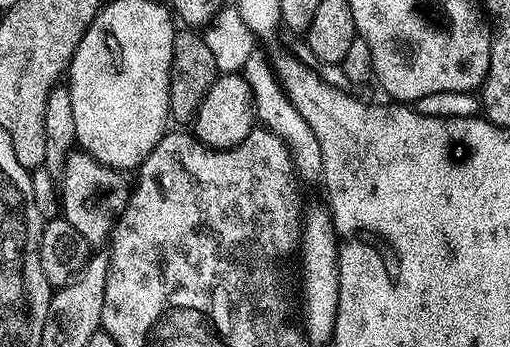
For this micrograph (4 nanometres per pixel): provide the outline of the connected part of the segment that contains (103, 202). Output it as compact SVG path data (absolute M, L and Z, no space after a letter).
M74 149L68 155L62 172L60 188L60 209L62 217L86 237L89 248L100 249L109 242L113 231L116 230L116 221L124 212L128 204L130 183L123 174L98 162L93 155L81 149Z

